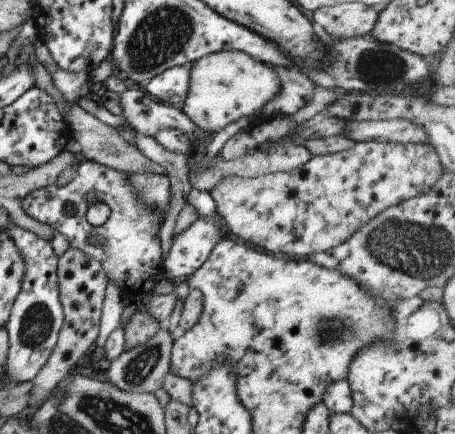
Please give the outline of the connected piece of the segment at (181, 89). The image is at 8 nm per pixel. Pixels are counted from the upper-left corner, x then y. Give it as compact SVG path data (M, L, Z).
M190 64L175 66L150 79L143 85L143 90L154 100L181 107L189 91L190 75Z

